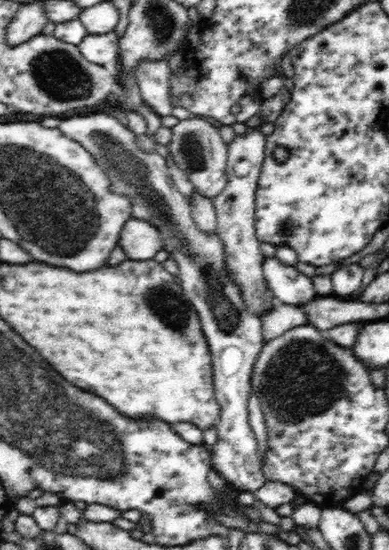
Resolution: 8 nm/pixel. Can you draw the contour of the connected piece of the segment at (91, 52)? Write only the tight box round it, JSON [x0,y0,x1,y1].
[77,31,119,67]

